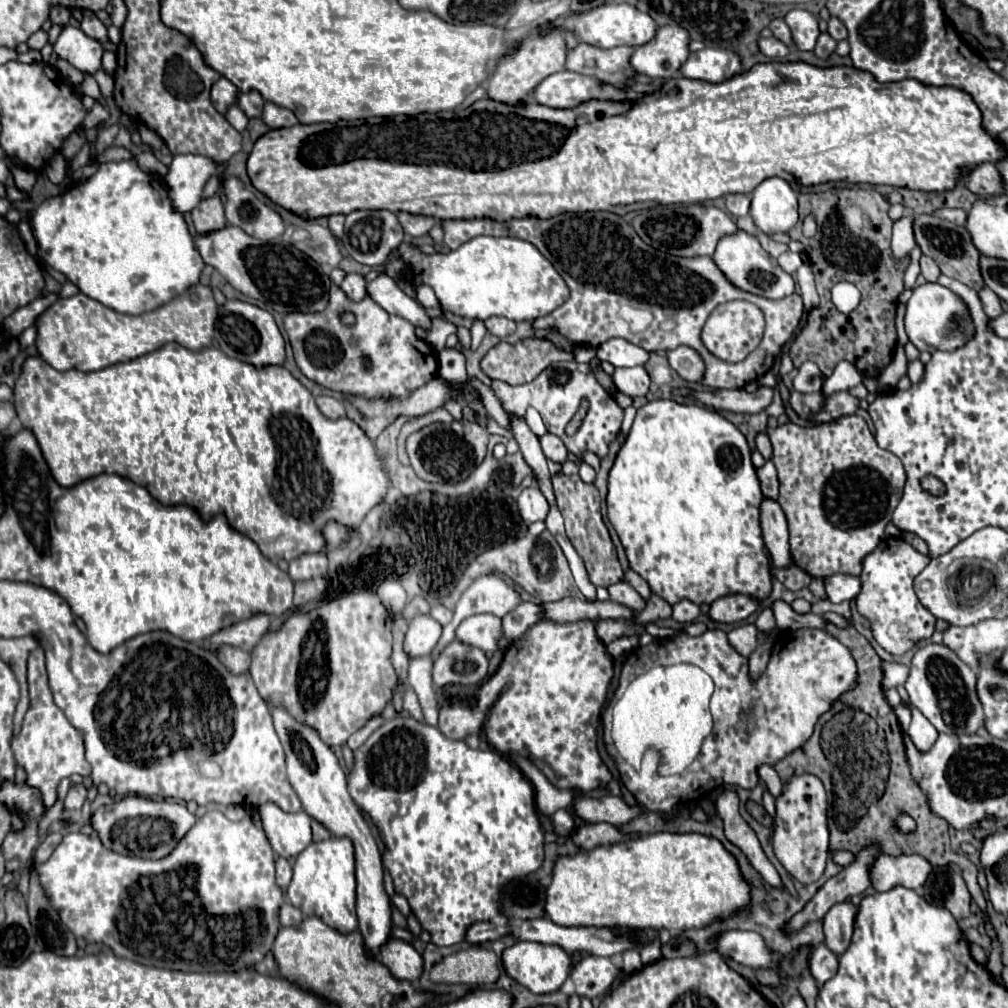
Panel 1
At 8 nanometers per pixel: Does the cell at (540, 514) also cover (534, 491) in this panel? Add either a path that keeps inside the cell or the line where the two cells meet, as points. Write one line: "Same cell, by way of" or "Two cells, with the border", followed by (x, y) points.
Same cell, by way of (536, 503)

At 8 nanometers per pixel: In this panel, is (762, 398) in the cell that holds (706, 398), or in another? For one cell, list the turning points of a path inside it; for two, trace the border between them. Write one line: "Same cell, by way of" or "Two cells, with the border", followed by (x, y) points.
Same cell, by way of (735, 405)

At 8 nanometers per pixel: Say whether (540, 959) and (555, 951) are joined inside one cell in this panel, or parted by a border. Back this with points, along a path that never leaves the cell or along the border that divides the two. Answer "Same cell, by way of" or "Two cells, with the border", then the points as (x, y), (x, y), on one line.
Same cell, by way of (542, 965)

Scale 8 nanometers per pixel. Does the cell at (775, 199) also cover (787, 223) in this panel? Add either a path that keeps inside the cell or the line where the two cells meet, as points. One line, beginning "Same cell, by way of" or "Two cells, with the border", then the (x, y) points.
Same cell, by way of (774, 213)

